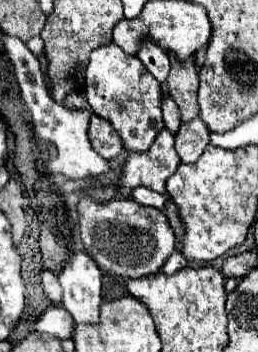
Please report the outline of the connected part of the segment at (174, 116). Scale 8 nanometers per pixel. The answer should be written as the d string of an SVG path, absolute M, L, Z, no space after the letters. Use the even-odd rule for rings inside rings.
M165 96L165 100L163 100L163 120L165 120L165 128L169 132L179 130L179 126L181 126L179 106L175 104L175 100L171 100L171 96Z

